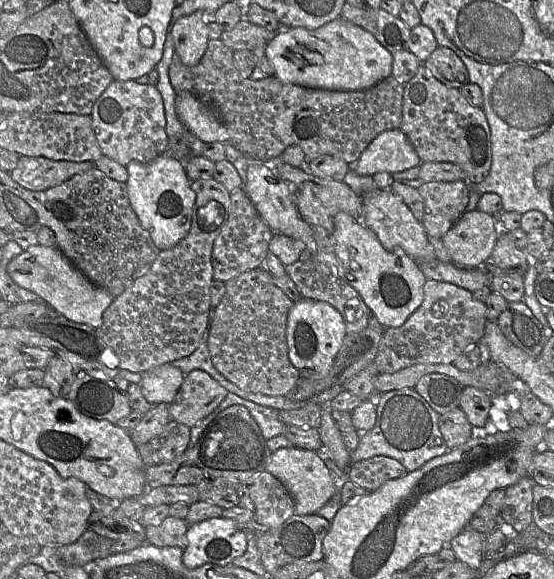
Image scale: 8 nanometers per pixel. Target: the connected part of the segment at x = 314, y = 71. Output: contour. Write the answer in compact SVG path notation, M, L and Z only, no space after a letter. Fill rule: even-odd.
M340 16L313 30L285 27L265 44L265 53L276 77L304 87L366 90L392 75L393 55L370 32Z

